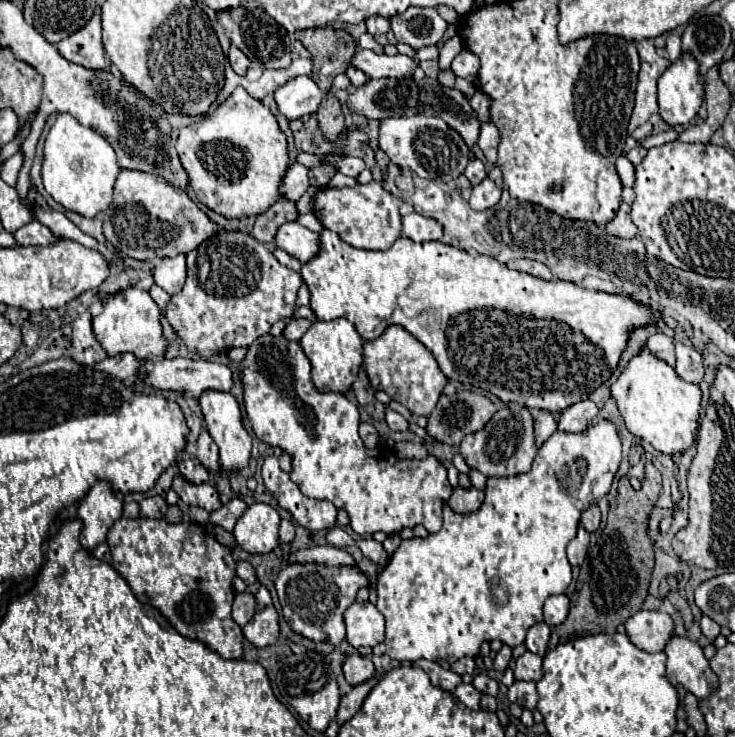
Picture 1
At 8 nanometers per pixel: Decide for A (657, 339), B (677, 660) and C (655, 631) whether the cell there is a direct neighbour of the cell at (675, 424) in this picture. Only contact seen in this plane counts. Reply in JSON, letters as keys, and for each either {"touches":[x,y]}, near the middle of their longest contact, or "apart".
{"A":{"touches":[658,356]},"B":"apart","C":"apart"}

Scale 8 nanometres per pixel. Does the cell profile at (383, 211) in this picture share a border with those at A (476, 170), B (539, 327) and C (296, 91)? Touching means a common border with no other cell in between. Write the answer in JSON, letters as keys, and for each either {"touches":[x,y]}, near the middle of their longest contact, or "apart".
{"A":"apart","B":{"touches":[356,246]},"C":"apart"}

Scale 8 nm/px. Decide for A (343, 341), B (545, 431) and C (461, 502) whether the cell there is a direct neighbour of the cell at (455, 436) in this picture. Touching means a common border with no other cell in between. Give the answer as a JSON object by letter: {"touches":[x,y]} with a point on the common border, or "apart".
{"A":"apart","B":"apart","C":"apart"}

